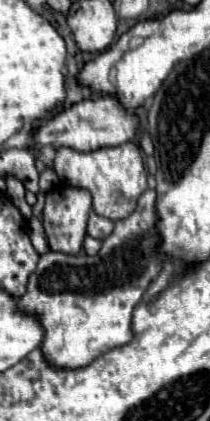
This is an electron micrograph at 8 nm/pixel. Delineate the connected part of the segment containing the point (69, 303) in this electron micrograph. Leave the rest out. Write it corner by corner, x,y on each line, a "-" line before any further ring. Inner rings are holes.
134,213
128,217
130,233
126,235
126,219
116,221
114,231
102,241
102,249
98,255
66,255
48,251
40,255
36,271
28,277
28,289
18,299
18,311
26,315
36,315
44,339
42,339
42,355
54,369
82,369
90,365
100,353
108,349
126,345
132,339
130,319
134,307
140,303
142,293
156,279
162,267
162,257
156,251
160,237
156,235
156,215
154,213

